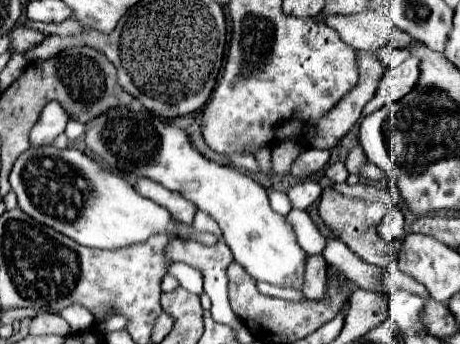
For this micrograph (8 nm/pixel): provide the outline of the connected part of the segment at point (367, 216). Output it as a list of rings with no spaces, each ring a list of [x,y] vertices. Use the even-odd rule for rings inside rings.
[[[325,187],[319,201],[319,217],[323,219],[325,227],[331,229],[333,235],[341,239],[351,251],[355,251],[363,261],[375,263],[377,267],[387,267],[391,255],[391,243],[385,241],[377,229],[385,213],[387,213],[385,203],[367,203],[367,201],[343,197],[333,187]]]

